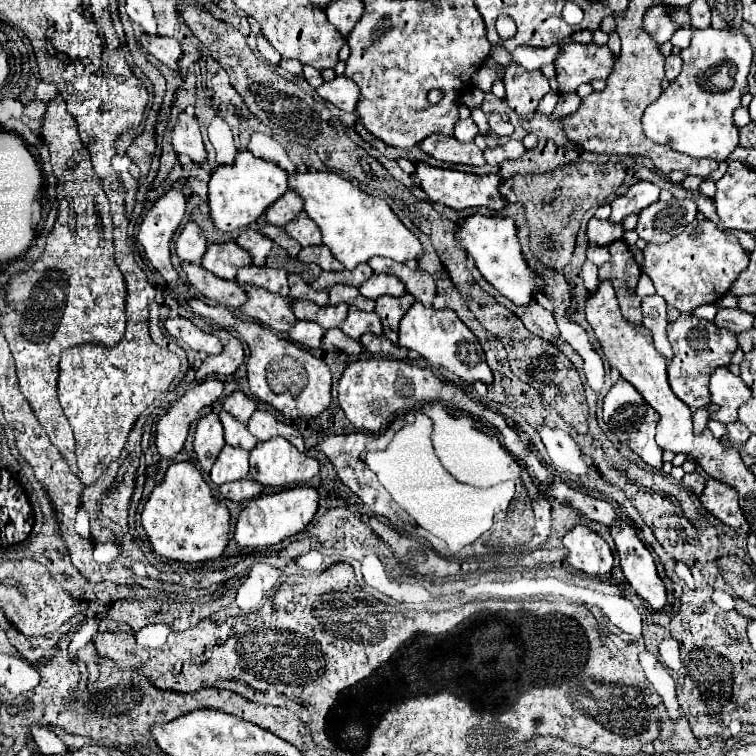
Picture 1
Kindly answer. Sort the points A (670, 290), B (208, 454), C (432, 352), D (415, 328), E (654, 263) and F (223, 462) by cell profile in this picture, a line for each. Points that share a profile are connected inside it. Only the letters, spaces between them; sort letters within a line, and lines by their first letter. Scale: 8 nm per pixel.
A E
B
C D
F

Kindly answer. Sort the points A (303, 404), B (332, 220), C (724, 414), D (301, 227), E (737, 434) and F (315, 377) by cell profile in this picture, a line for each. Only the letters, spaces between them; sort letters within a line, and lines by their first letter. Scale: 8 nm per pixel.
A F
B
C
D
E

